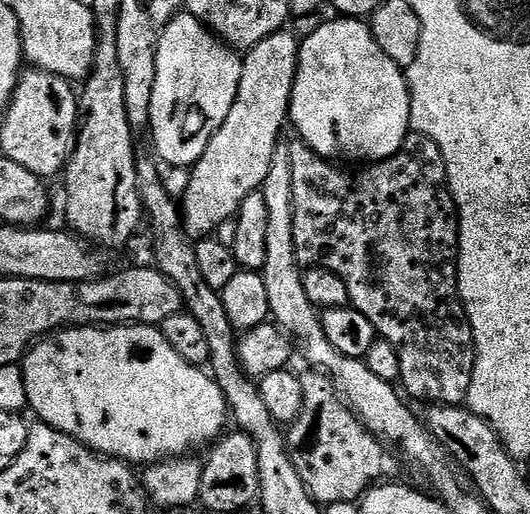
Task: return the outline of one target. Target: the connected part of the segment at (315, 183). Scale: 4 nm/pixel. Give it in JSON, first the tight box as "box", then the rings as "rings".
{"box":[289,132,474,406],"rings":[[[411,132],[405,143],[402,144],[401,151],[396,155],[383,161],[363,164],[355,168],[358,169],[355,173],[349,173],[348,170],[341,169],[341,167],[346,168],[341,164],[319,157],[301,139],[291,140],[289,146],[292,155],[294,234],[296,235],[296,255],[299,266],[321,267],[340,275],[340,279],[344,279],[344,287],[348,287],[350,305],[360,310],[369,319],[377,329],[381,340],[392,343],[392,347],[396,347],[396,355],[400,355],[400,385],[407,398],[415,397],[418,401],[436,405],[465,406],[468,387],[472,387],[474,332],[470,326],[470,318],[466,315],[466,307],[458,294],[458,209],[454,205],[454,197],[450,194],[446,184],[446,164],[440,147],[432,143],[432,139],[428,139],[423,133]]]}

